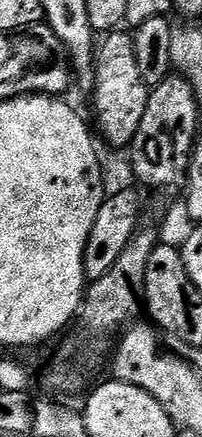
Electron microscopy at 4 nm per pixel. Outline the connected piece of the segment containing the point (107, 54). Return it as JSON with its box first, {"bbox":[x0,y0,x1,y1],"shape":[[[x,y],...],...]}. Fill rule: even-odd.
{"bbox":[92,31,150,149],"shape":[[[117,31],[107,34],[104,41],[99,42],[94,53],[94,92],[92,101],[96,104],[96,125],[100,133],[113,145],[120,149],[131,146],[134,135],[138,135],[138,127],[142,124],[142,115],[146,111],[150,87],[138,72],[138,59],[134,59],[134,43],[132,33]]]}

